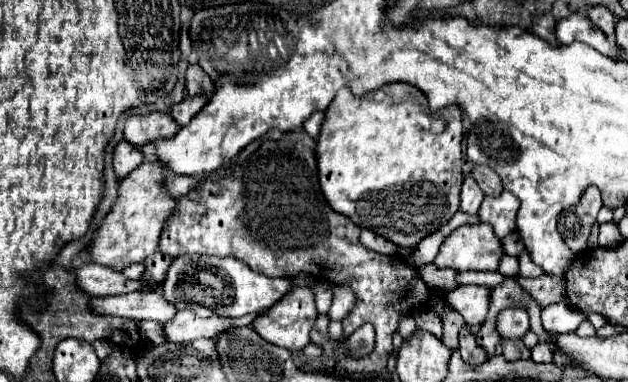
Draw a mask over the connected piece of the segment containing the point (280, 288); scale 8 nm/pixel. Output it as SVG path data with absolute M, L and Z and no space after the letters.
M177 255L173 257L167 277L161 285L163 297L177 309L191 309L201 317L241 317L253 311L263 311L275 305L287 291L287 279L269 279L253 273L243 261L235 257L209 257L209 255Z

